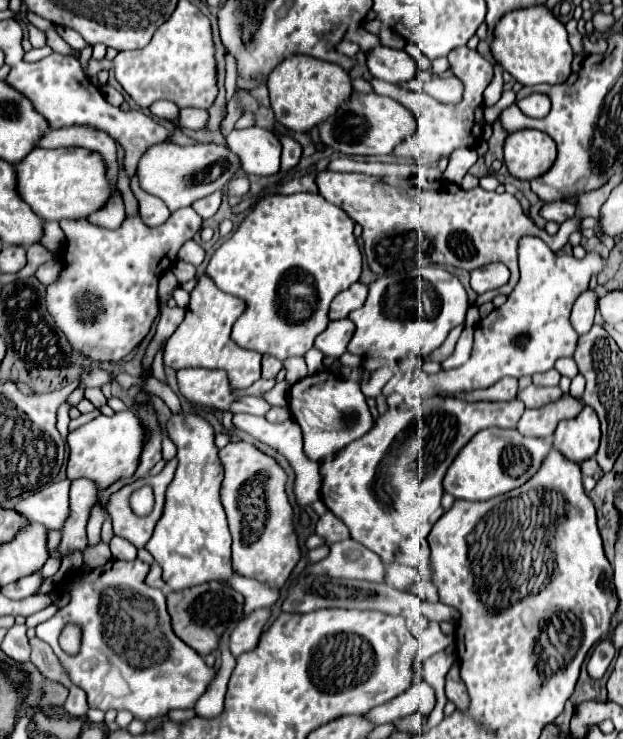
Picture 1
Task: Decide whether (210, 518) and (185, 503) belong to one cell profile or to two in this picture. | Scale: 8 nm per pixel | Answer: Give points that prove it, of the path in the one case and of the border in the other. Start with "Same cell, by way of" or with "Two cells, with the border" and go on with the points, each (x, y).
Same cell, by way of (195, 521)

